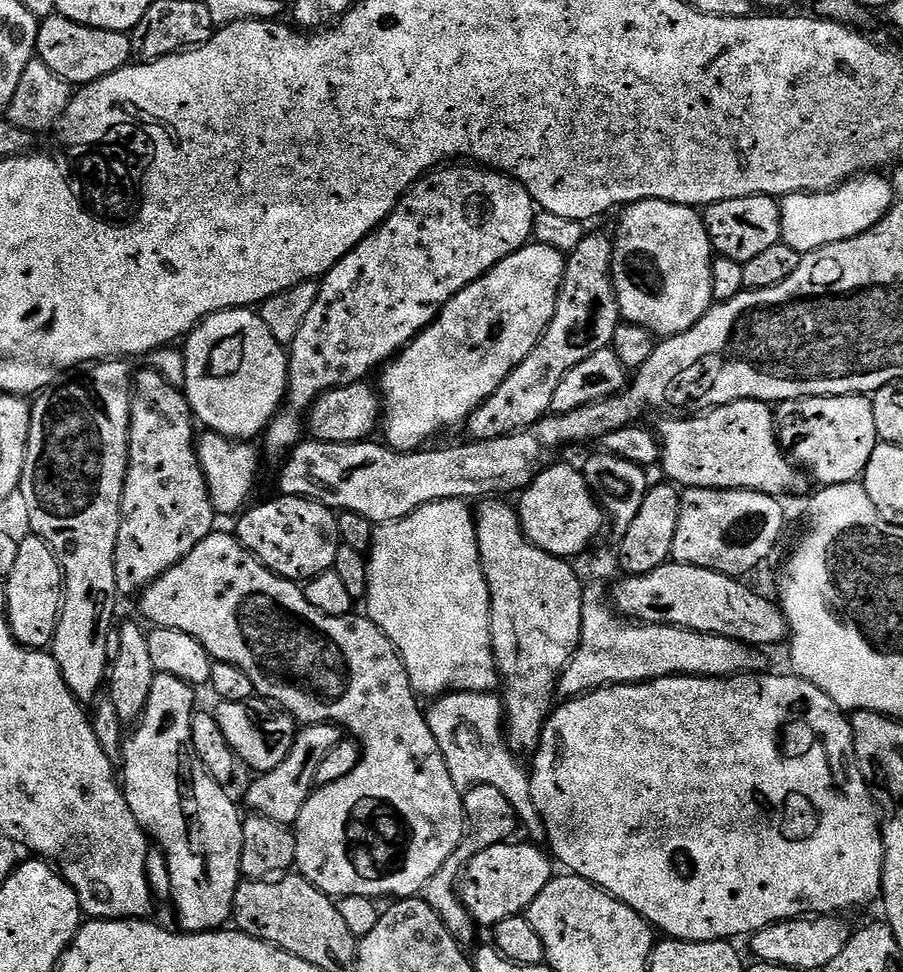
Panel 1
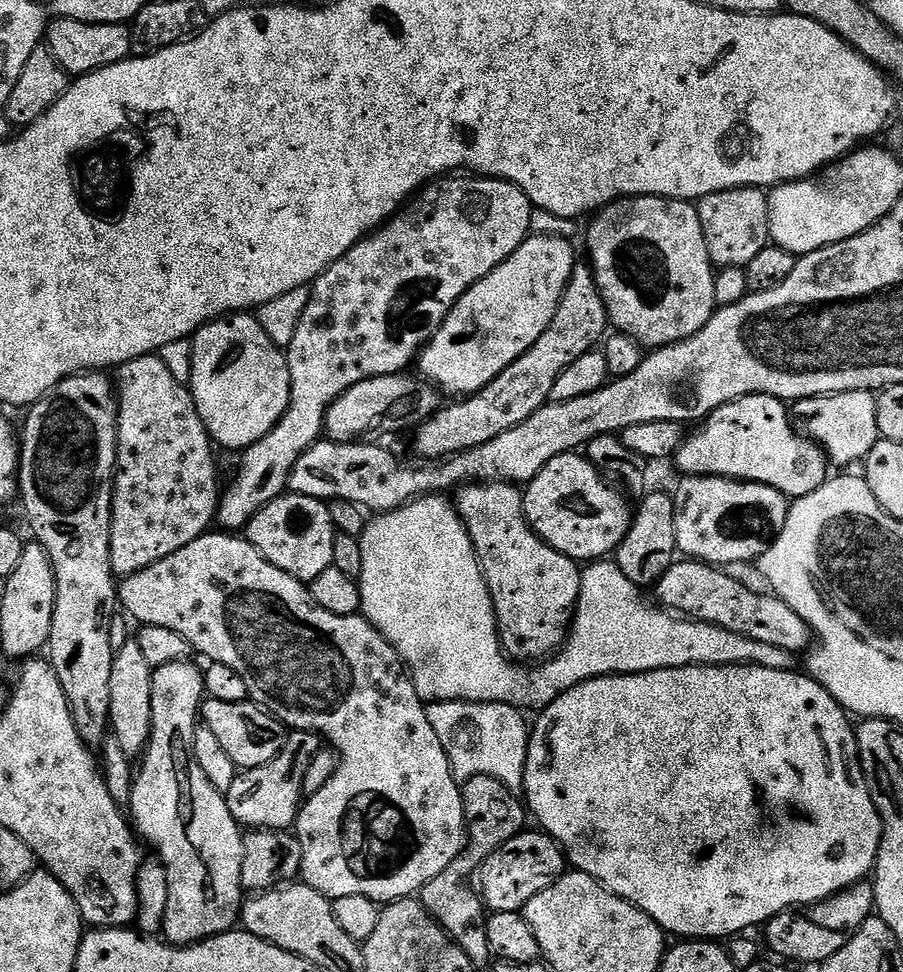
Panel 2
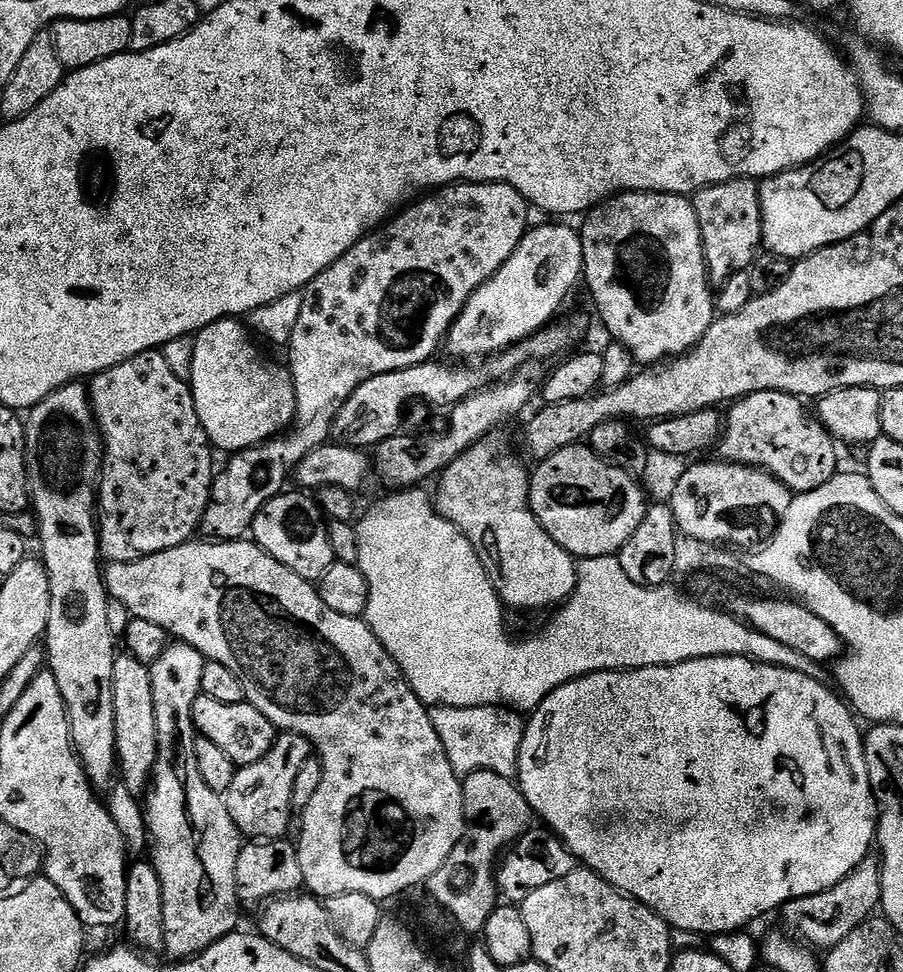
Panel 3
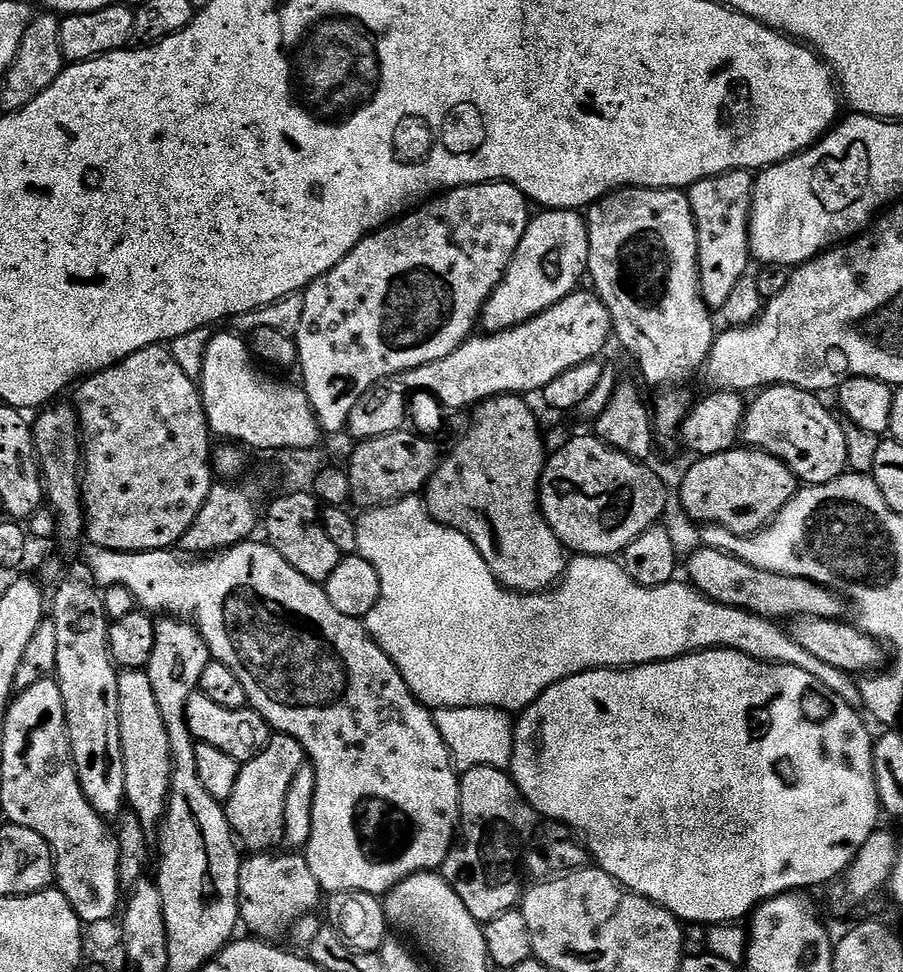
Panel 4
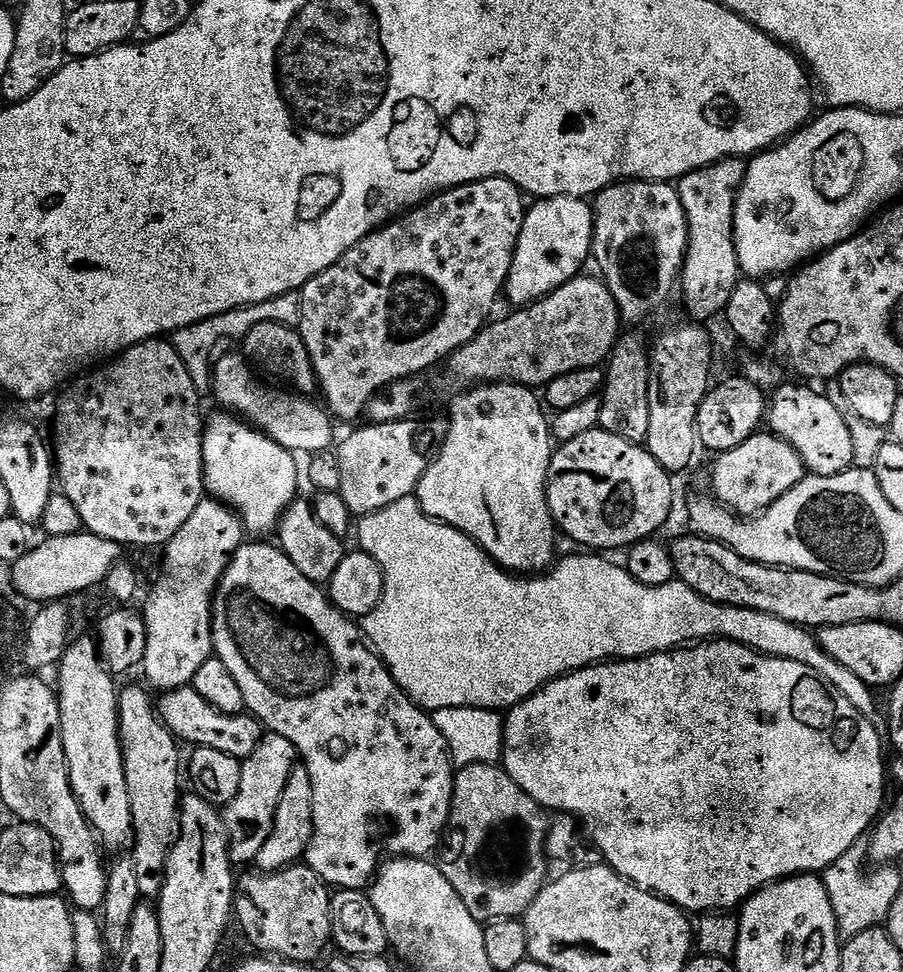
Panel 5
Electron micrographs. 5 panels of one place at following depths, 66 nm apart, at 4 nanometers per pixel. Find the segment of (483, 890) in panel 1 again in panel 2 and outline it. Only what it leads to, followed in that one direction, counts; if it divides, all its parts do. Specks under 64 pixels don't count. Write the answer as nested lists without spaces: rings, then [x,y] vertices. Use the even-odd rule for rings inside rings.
[[[535,831],[519,832],[514,838],[507,840],[501,848],[496,848],[480,865],[478,892],[489,913],[523,912],[530,898],[534,898],[534,894],[542,894],[542,890],[546,890],[564,875],[566,857],[563,848],[547,832]]]

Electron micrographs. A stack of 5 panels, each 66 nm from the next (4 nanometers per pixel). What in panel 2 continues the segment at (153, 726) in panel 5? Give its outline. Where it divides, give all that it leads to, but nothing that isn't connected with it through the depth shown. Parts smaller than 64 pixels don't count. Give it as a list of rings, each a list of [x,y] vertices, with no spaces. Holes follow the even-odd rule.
[[[130,638],[122,650],[118,650],[112,657],[110,666],[110,732],[118,738],[118,746],[129,758],[140,758],[144,749],[148,747],[148,739],[152,733],[152,673],[154,669],[150,662],[146,662],[142,654],[139,639]]]

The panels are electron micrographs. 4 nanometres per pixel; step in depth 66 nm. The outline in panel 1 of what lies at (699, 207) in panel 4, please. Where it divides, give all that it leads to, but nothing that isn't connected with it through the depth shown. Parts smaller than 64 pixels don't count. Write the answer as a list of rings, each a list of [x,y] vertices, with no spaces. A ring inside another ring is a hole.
[[[747,196],[730,198],[726,202],[707,205],[702,212],[706,234],[716,256],[734,258],[744,265],[768,247],[781,243],[780,206],[775,196]]]

